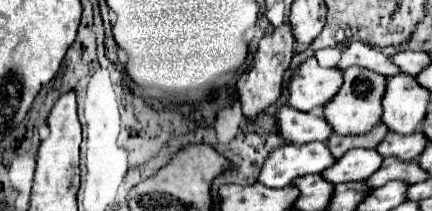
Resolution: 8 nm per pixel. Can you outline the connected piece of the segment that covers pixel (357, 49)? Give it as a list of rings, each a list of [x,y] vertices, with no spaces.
[[[352,42],[346,52],[342,54],[340,62],[338,62],[338,68],[346,70],[348,66],[364,66],[364,68],[370,68],[378,74],[384,74],[384,76],[394,76],[394,74],[400,74],[402,70],[398,70],[398,66],[390,60],[390,56],[382,54],[378,48],[370,46],[370,44],[364,44],[364,42]]]

